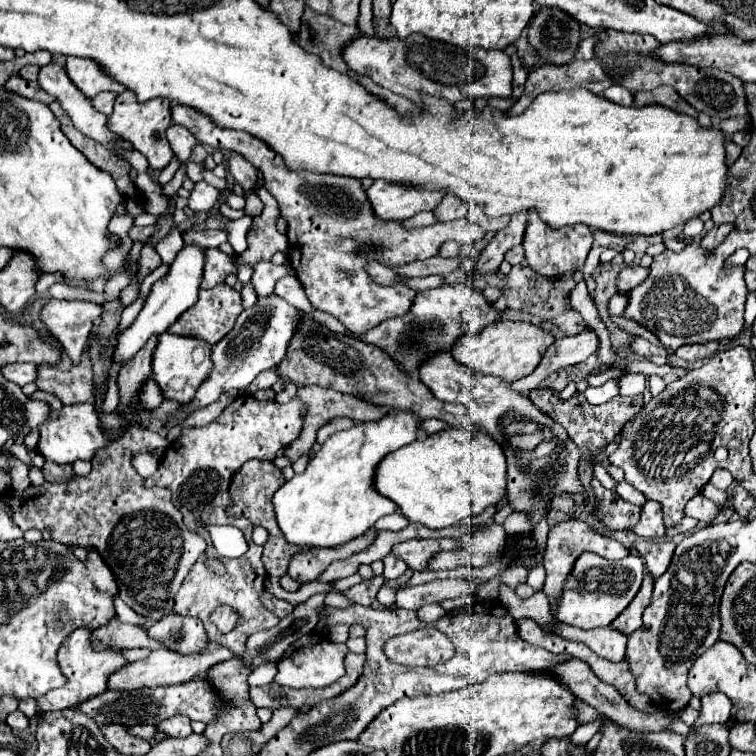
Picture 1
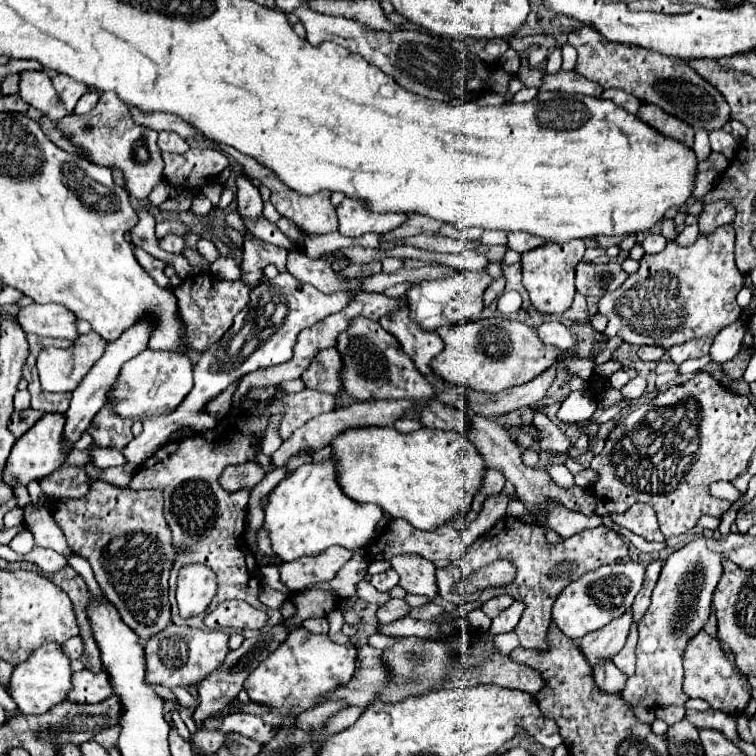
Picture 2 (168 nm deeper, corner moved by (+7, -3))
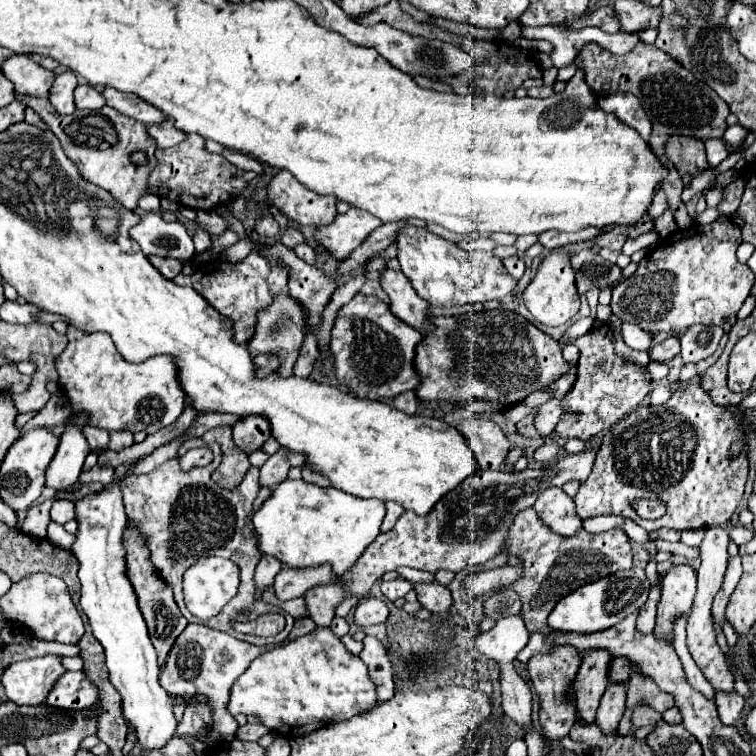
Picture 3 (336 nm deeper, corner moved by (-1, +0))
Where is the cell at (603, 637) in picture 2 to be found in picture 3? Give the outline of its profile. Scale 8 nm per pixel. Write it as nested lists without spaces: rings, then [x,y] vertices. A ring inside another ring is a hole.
[[[603,649],[587,651],[581,667],[577,671],[573,693],[575,693],[575,709],[577,717],[591,725],[595,721],[595,711],[599,707],[599,699],[607,689],[607,671],[609,671],[611,655]]]

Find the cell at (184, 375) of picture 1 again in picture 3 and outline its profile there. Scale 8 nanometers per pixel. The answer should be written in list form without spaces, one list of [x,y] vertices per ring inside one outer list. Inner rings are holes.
[[[69,327],[69,345],[57,357],[59,387],[75,413],[87,413],[87,423],[105,431],[145,431],[147,435],[175,423],[185,409],[185,393],[177,381],[171,357],[151,357],[145,363],[125,361],[107,333],[83,333]]]

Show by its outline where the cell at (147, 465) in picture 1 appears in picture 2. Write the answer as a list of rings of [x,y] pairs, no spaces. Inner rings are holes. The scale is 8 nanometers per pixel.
[[[91,444],[91,462],[99,468],[109,468],[109,466],[125,466],[127,460],[121,450],[115,448],[95,448]]]

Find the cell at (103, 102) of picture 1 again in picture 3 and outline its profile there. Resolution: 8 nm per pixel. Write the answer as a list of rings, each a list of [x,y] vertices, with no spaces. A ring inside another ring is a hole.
[[[77,85],[75,89],[75,107],[77,109],[101,109],[105,105],[105,99],[99,89],[93,89],[89,85]]]

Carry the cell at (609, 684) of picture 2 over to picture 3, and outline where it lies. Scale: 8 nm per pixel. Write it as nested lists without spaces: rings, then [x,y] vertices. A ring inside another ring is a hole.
[[[609,683],[607,691],[601,697],[601,705],[597,709],[597,725],[599,729],[609,735],[617,731],[617,725],[625,711],[625,685],[623,683]]]

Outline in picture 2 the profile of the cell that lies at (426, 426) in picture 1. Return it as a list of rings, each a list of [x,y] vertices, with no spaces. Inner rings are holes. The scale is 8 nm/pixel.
[[[399,418],[399,420],[395,422],[395,430],[397,430],[397,432],[401,432],[401,434],[409,434],[409,432],[415,432],[415,430],[419,430],[419,428],[423,428],[423,424],[421,424],[419,420]]]

